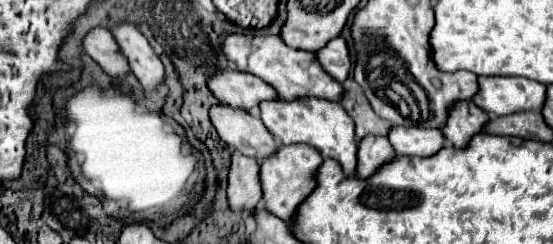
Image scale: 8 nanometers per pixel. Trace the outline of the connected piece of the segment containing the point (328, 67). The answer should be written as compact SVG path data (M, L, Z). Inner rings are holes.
M337 37L331 43L327 43L323 49L319 49L317 59L333 79L343 83L349 77L351 57L347 49L347 41L343 37Z

